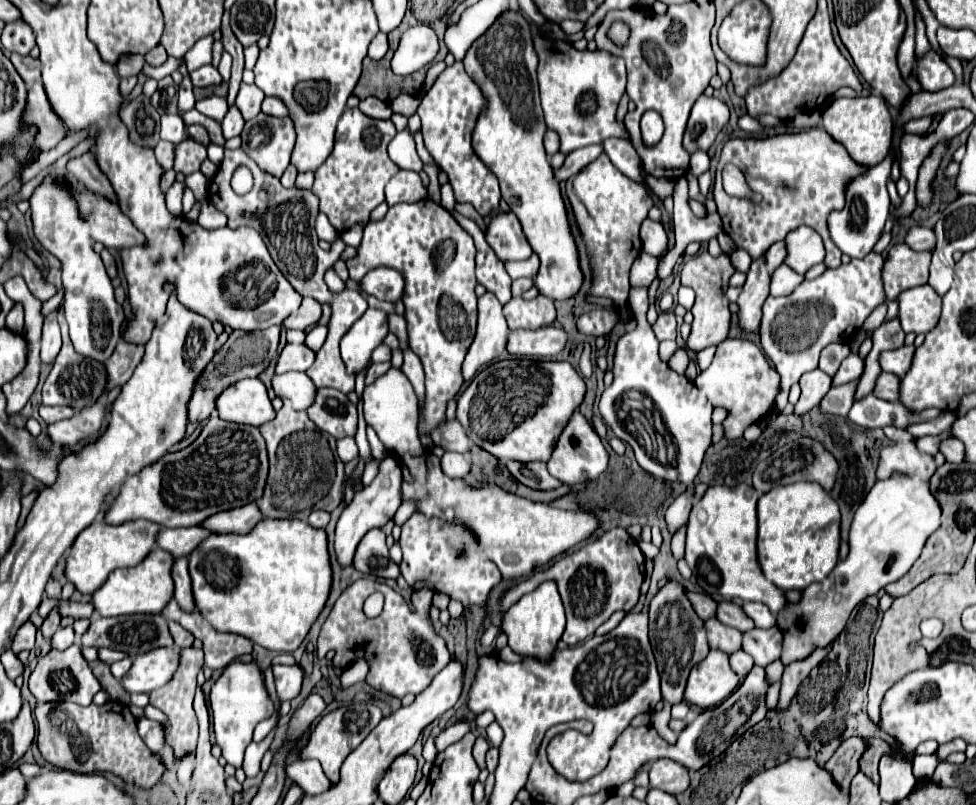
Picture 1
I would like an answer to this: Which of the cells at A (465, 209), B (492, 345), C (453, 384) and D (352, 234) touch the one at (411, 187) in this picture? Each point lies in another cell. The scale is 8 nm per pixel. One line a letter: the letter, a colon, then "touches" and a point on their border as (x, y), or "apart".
A: apart
B: apart
C: touches (408, 202)
D: apart

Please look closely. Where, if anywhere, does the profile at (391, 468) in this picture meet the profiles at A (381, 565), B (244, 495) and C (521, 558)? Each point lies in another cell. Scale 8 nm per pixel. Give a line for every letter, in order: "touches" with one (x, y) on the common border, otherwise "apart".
A: touches (361, 540)
B: apart
C: touches (401, 491)

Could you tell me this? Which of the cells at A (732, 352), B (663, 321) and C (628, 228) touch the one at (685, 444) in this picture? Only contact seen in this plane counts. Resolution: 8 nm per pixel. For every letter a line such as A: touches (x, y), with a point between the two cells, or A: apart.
A: touches (703, 393)
B: touches (654, 333)
C: touches (627, 296)

